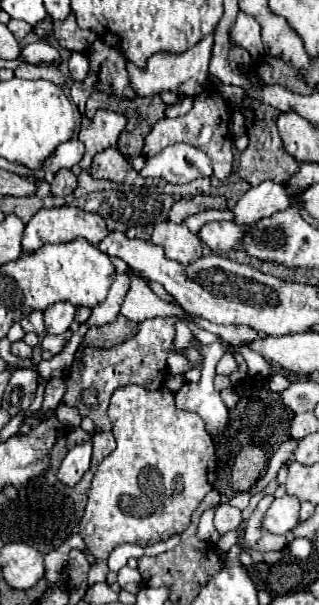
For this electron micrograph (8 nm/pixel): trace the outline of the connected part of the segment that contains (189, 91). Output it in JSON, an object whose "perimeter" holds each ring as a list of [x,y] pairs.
{"perimeter":[[[206,36],[204,40],[200,40],[198,44],[194,44],[192,48],[188,48],[186,52],[174,54],[174,52],[158,52],[152,54],[146,60],[144,68],[138,68],[134,62],[126,62],[126,70],[128,70],[128,78],[130,78],[130,86],[136,92],[136,96],[154,96],[160,92],[176,92],[176,94],[184,94],[184,96],[196,96],[200,94],[200,90],[206,88],[206,78],[208,78],[208,62],[212,56],[212,42],[214,36]]]}

